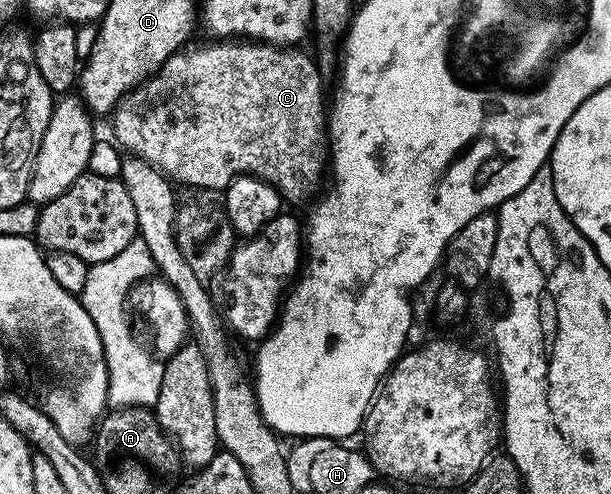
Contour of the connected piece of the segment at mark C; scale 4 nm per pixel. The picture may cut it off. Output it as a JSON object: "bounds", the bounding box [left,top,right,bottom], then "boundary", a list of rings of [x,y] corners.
{"bounds":[112,41,328,203],"boundary":[[[210,41],[203,47],[194,47],[191,51],[179,49],[164,61],[161,68],[149,79],[133,87],[112,112],[114,119],[114,135],[118,138],[117,146],[131,156],[138,156],[160,171],[175,184],[187,183],[190,187],[207,187],[210,191],[221,192],[238,175],[254,175],[271,183],[283,200],[298,203],[302,199],[302,191],[310,191],[322,179],[322,170],[328,167],[328,99],[322,96],[323,72],[318,70],[318,64],[304,52],[290,45],[275,45],[257,41]]]}

